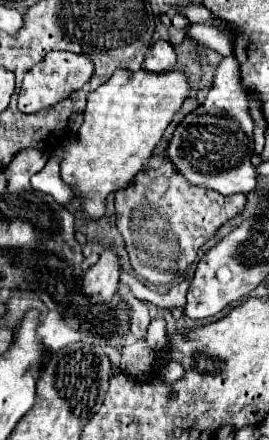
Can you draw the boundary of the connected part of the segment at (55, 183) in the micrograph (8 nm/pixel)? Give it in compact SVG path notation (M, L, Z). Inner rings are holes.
M60 155L50 157L44 169L32 177L32 187L36 191L52 195L58 203L68 203L74 199L72 189L68 189L60 179Z

